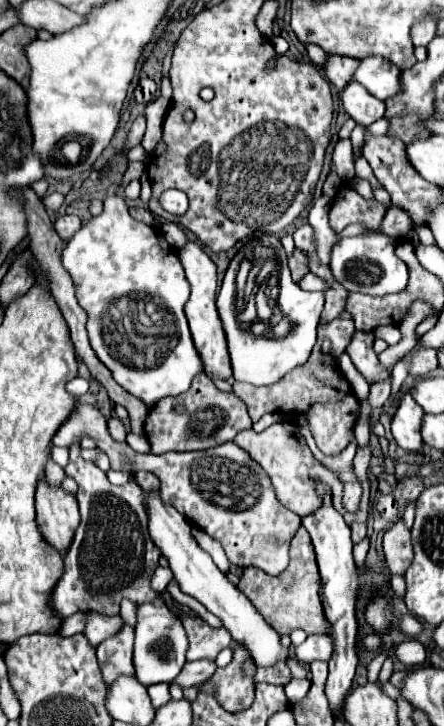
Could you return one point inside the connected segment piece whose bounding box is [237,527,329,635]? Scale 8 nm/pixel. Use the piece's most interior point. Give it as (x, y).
(290, 601)

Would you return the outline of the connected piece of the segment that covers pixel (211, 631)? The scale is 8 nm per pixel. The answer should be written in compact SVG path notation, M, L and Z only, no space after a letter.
M179 613L179 619L187 631L189 649L187 649L187 661L197 659L215 659L221 649L225 649L231 643L229 631L223 627L209 627L201 617L197 615L185 615Z

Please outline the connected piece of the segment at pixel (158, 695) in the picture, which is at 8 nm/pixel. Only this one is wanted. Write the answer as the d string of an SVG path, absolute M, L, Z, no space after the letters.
M157 683L157 685L149 685L147 693L151 697L151 703L155 709L159 709L163 703L167 703L171 699L169 695L169 685L167 683Z

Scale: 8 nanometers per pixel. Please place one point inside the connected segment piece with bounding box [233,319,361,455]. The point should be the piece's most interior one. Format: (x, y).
(318, 390)

